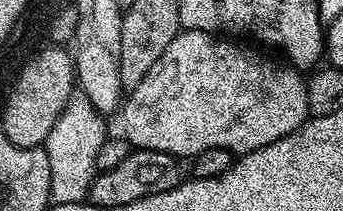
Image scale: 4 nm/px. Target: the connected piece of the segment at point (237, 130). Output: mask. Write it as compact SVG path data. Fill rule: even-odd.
M180 30L179 35L173 37L173 41L169 41L169 49L165 49L165 53L161 53L157 65L153 65L153 69L149 69L149 73L145 73L142 81L130 88L129 94L122 104L121 116L123 115L124 131L122 131L122 134L132 148L140 151L160 151L161 153L169 153L180 157L194 157L205 149L225 149L236 156L241 156L261 149L265 145L273 145L273 141L281 141L281 137L293 133L303 123L306 123L309 112L307 110L307 84L304 76L299 76L302 74L286 62L278 61L279 63L274 63L273 60L266 59L265 56L258 55L255 51L246 51L242 45L244 46L242 42L220 37L218 34L209 31Z

